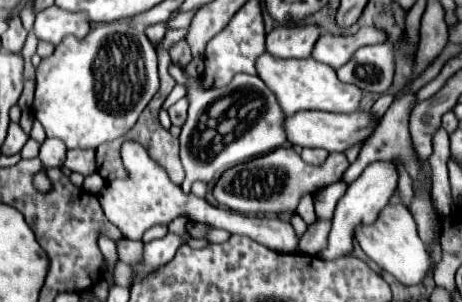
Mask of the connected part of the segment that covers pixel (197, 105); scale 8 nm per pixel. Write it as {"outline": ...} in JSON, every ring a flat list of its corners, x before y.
{"outline":[[185,71,187,77,187,97,191,101,189,115,181,127,181,163,185,169,183,192,190,193,195,181,215,183,227,169,269,153,287,143,283,135,283,111,275,99,275,93,255,75,239,73,227,87,221,89,201,89]]}

